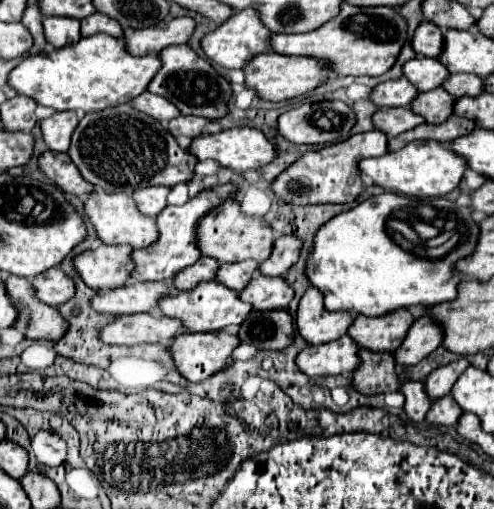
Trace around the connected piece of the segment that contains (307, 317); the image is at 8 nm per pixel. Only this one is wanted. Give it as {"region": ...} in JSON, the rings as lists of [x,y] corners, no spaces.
{"region":[[[316,287],[306,289],[296,313],[298,333],[310,345],[340,339],[348,331],[352,321],[354,317],[348,311],[326,311],[322,303],[322,293]]]}

